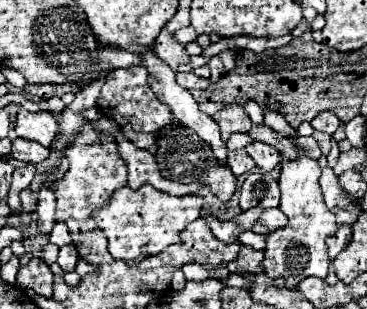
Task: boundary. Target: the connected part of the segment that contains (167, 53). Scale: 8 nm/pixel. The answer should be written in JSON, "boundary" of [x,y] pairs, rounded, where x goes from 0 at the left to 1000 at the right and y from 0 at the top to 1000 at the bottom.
{"boundary":[[[439,94],[439,107],[428,113],[428,126],[417,139],[417,165],[471,230],[526,230],[515,217],[515,197],[510,197],[515,178],[504,172],[504,152],[493,139],[482,139],[455,94]]]}

